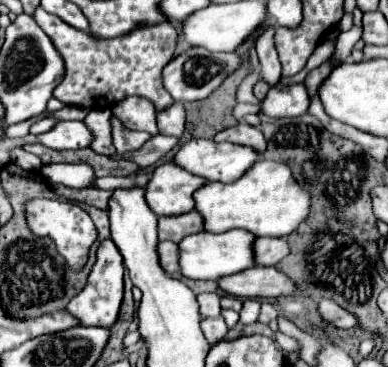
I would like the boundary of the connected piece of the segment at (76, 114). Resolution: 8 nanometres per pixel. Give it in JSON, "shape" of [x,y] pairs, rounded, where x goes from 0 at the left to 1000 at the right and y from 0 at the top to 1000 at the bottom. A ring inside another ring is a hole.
{"shape":[[[162,292],[152,302],[137,302],[137,308],[121,308],[126,324],[152,324],[152,330],[188,330],[188,324],[214,324],[229,302],[224,297],[209,297],[209,292]]]}

